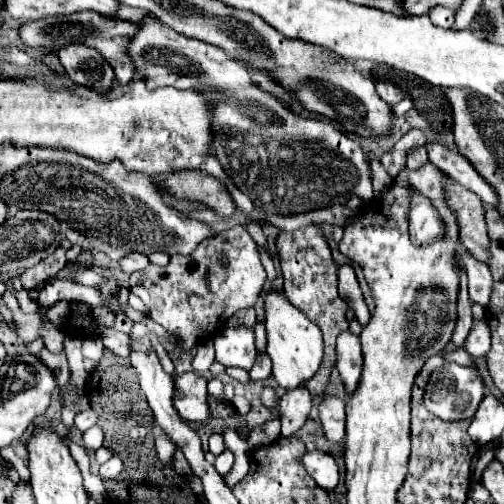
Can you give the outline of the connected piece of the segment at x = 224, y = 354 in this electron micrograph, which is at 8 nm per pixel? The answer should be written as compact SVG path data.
M224 328L212 340L216 348L216 362L226 368L238 366L250 370L256 358L254 346L254 330L250 328Z

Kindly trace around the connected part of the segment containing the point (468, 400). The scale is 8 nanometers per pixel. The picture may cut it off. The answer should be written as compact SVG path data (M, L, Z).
M446 362L442 370L436 370L436 372L430 374L430 380L426 384L422 402L440 420L456 422L456 420L472 418L480 400L482 400L482 396L484 396L484 384L474 370L470 370L466 366L458 366L456 362Z

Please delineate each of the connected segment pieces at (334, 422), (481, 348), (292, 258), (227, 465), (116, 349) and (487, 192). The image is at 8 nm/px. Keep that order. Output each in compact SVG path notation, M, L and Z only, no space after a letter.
M324 398L320 402L320 420L322 428L330 442L342 444L344 442L344 424L346 424L346 412L344 402L336 398Z
M474 320L474 326L468 334L468 342L464 344L464 348L472 358L484 356L490 350L490 329L486 320Z
M310 224L306 228L298 228L294 232L278 230L276 250L280 256L280 268L282 268L282 276L284 276L284 292L286 292L288 300L294 306L298 306L318 328L322 328L322 334L324 334L324 358L322 358L320 370L304 384L316 398L322 398L326 384L330 380L334 360L336 360L336 338L340 336L340 332L348 330L348 320L346 320L348 306L338 296L338 290L336 290L336 284L338 284L336 270L338 268L332 260L326 236L318 224Z
M224 450L220 456L216 456L216 462L214 462L214 466L216 466L218 474L220 474L220 476L224 476L226 472L230 472L230 468L232 468L232 462L234 462L234 456L232 456L232 452L230 452L230 450Z
M106 330L104 338L102 338L104 346L108 350L112 350L116 356L120 358L128 358L132 354L132 344L130 344L130 336L124 332L116 332L116 330Z
M428 142L426 150L428 150L430 162L434 166L438 166L444 174L450 174L456 182L460 182L462 186L466 186L468 190L478 194L482 202L492 204L492 206L498 204L496 192L492 190L492 186L488 182L484 182L484 178L480 178L480 174L468 162L468 158L464 158L458 152L452 152L450 148L446 148L446 146L438 144L438 142Z

